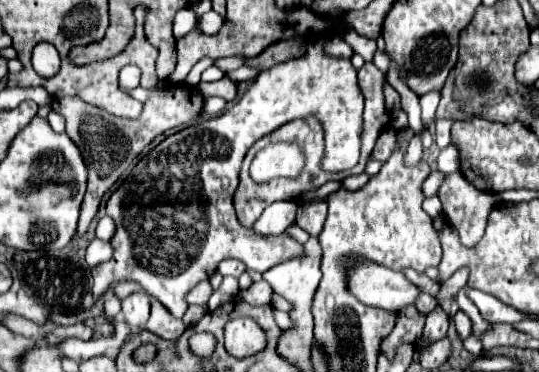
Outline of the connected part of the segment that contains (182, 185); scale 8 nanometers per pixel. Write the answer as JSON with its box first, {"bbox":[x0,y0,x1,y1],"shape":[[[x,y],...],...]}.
{"bbox":[92,37,364,317],"shape":[[[320,37],[310,39],[308,51],[302,57],[278,63],[272,69],[262,71],[256,81],[248,85],[242,99],[222,115],[166,137],[160,145],[156,145],[148,155],[138,161],[128,179],[110,195],[106,203],[106,213],[116,223],[116,235],[112,237],[114,257],[108,263],[100,263],[96,269],[92,269],[94,297],[106,293],[118,281],[132,279],[140,283],[140,287],[146,289],[152,297],[156,297],[174,317],[182,317],[186,313],[184,295],[202,279],[210,279],[222,259],[234,257],[240,259],[246,269],[264,273],[276,263],[282,263],[284,259],[302,257],[303,245],[288,237],[286,233],[278,237],[264,237],[258,235],[252,227],[244,227],[238,221],[234,211],[234,191],[238,189],[242,159],[250,145],[262,135],[276,131],[280,125],[292,119],[302,119],[314,113],[326,133],[326,151],[336,151],[336,155],[344,155],[344,165],[356,165],[360,159],[360,139],[364,129],[362,107],[364,97],[358,89],[356,69],[352,67],[350,59],[326,55],[324,39]]]}

